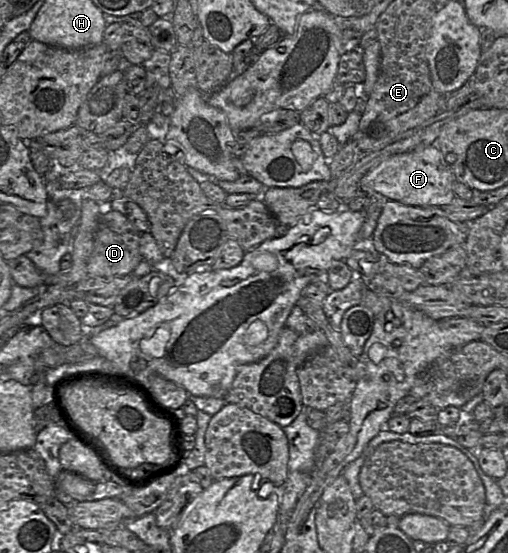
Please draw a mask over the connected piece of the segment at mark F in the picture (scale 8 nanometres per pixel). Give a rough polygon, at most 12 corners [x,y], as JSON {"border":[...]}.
{"border":[[434,144],[388,157],[360,190],[448,205],[455,175]]}

